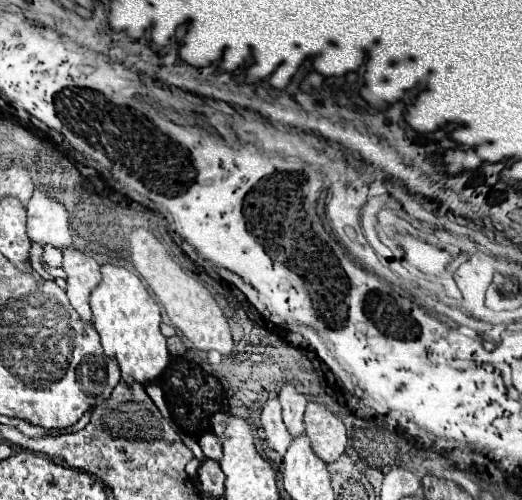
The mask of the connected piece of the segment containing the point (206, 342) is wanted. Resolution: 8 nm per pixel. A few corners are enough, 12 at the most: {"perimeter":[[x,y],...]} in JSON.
{"perimeter":[[138,228],[132,262],[172,324],[204,352],[234,342],[210,290]]}

